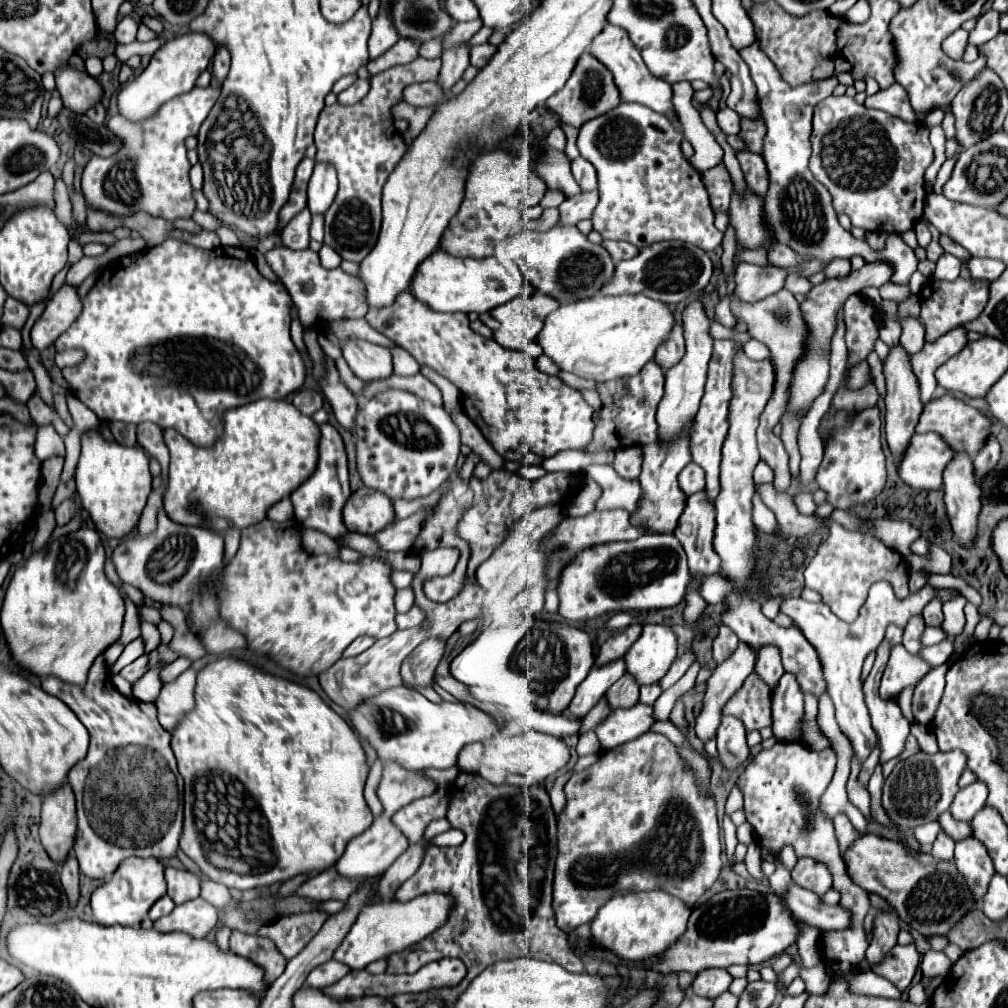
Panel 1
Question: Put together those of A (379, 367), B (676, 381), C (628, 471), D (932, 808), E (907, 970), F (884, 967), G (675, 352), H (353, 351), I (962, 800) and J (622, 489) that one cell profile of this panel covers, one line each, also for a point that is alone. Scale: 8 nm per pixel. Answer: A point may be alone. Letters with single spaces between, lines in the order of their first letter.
A H
B
C
D
E F
G
I
J

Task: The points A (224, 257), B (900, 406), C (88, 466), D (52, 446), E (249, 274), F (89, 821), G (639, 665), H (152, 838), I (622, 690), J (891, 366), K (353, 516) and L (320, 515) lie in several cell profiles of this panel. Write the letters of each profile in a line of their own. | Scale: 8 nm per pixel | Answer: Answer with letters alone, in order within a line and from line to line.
A E
B J
C
D
F H
G
I
K
L

